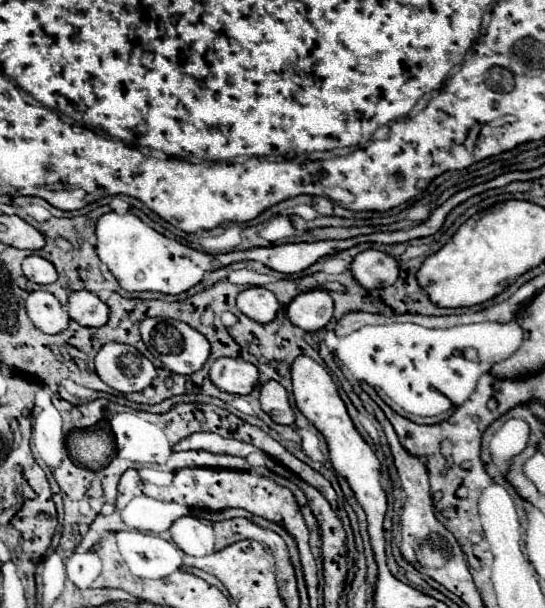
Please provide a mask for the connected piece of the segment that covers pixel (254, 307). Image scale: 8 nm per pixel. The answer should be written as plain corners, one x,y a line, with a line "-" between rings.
249,287
239,293
237,307
243,315
257,323
269,323
275,319
281,303
277,297
265,287

